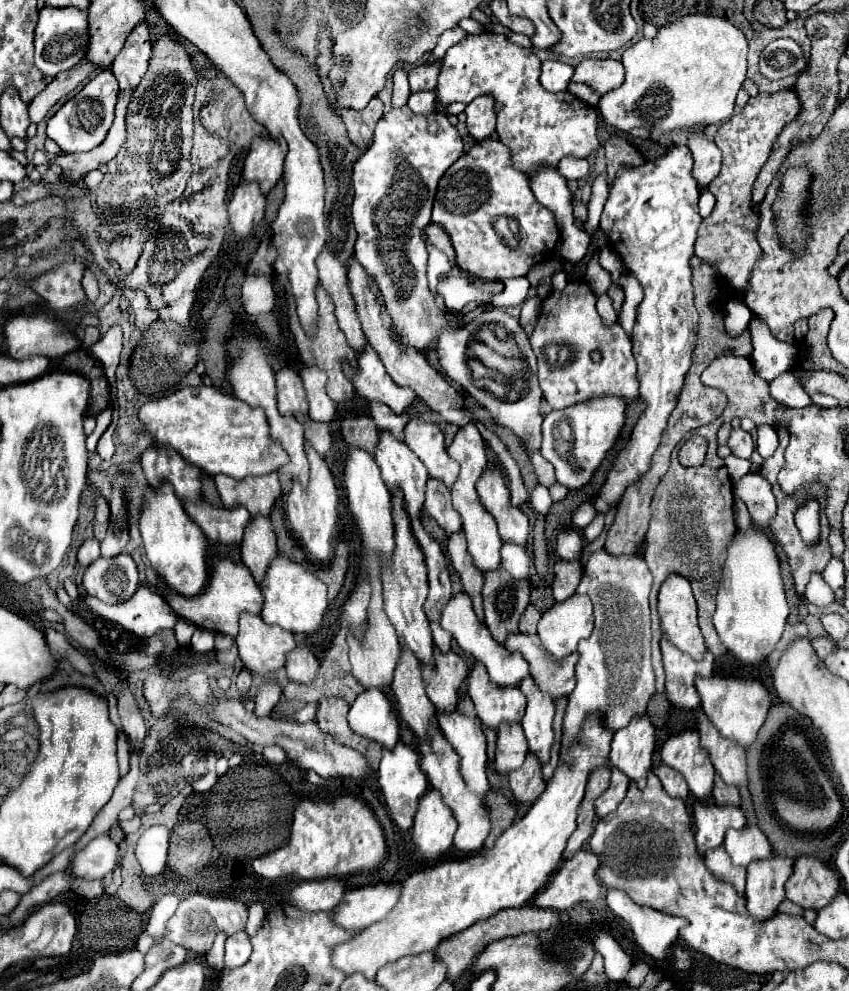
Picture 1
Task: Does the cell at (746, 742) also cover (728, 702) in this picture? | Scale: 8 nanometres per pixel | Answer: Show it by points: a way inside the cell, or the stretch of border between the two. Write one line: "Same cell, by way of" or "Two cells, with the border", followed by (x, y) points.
Same cell, by way of (742, 722)

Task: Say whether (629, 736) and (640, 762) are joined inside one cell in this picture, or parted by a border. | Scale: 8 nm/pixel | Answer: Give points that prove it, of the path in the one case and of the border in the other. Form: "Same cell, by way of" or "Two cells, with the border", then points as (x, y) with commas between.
Same cell, by way of (635, 742), (637, 758)

